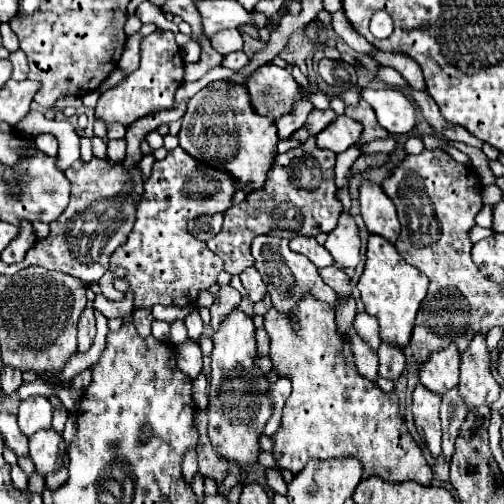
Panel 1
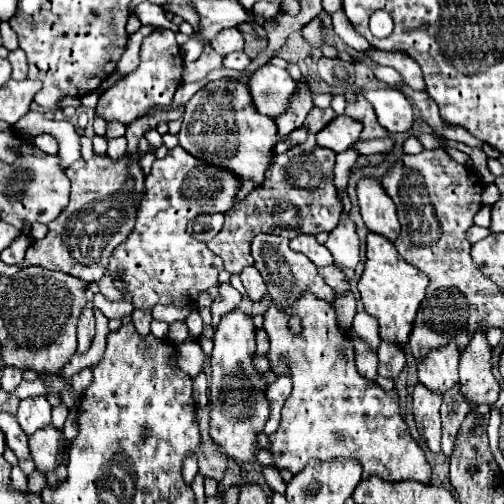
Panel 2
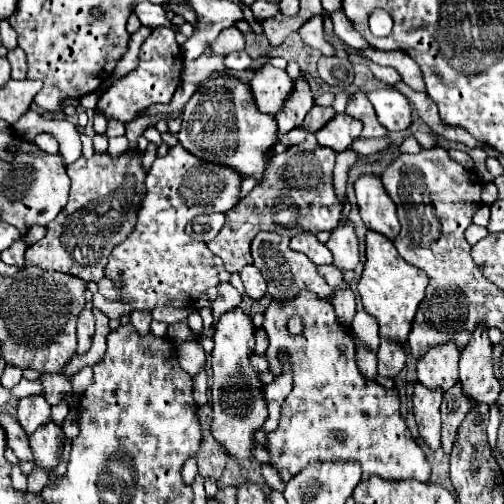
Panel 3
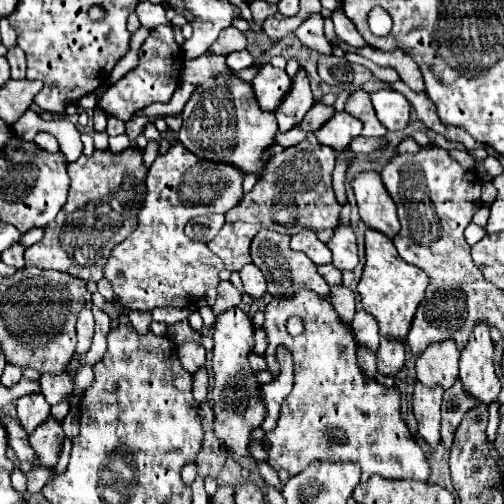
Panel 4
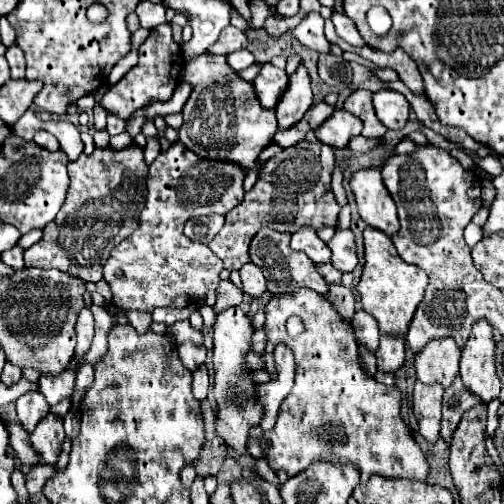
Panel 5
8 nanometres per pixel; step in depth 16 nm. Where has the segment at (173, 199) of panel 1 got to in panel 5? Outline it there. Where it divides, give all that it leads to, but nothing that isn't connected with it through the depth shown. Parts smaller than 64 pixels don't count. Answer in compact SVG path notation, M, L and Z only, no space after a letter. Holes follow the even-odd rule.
M176 142L166 152L160 152L158 158L150 164L148 174L148 194L146 194L146 208L140 212L140 226L138 230L122 240L118 246L112 248L108 262L104 264L104 280L110 284L112 290L112 304L122 310L142 310L152 312L158 306L168 308L184 308L198 304L208 290L216 290L220 282L222 264L220 258L201 242L194 242L183 233L184 224L196 216L208 216L214 212L230 212L236 204L244 202L244 178L246 172L240 164L230 164L226 160L200 160L194 152L184 148L184 144ZM116 270L122 270L124 276L118 278Z

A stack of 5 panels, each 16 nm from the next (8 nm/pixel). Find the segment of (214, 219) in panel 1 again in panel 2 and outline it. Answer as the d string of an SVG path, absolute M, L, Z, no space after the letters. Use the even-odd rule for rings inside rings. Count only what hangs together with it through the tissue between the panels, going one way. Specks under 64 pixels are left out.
M204 214L188 222L186 232L200 242L210 242L220 232L222 224L224 224L224 214Z

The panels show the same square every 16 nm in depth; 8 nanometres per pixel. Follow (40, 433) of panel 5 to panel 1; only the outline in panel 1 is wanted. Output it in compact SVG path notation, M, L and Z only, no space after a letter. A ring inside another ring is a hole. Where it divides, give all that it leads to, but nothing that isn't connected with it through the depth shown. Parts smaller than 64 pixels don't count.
M46 428L44 432L36 432L36 436L30 438L30 456L36 464L36 470L46 476L54 470L58 470L64 462L66 454L66 442L60 432L54 428Z

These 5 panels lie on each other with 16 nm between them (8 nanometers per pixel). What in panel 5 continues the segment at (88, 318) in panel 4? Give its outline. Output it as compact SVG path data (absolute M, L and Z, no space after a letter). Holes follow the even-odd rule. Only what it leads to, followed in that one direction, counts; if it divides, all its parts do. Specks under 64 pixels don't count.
M86 306L76 322L76 334L78 334L78 344L76 344L76 354L74 354L74 362L82 364L84 354L90 350L92 346L92 338L94 338L94 320L92 320L92 312Z

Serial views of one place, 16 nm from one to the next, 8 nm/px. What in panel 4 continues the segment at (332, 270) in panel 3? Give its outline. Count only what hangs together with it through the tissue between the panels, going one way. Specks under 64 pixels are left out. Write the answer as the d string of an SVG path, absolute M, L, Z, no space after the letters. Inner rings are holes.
M322 264L322 266L318 266L318 272L320 272L320 276L332 286L332 284L342 284L342 272L340 270L336 270L332 264Z

